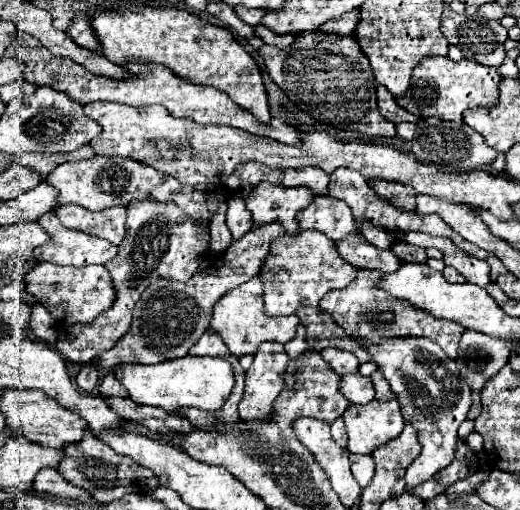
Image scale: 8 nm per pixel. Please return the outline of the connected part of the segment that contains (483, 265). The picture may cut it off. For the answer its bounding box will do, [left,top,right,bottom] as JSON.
[400,233,490,287]

